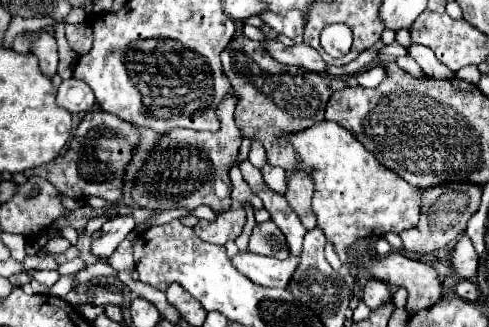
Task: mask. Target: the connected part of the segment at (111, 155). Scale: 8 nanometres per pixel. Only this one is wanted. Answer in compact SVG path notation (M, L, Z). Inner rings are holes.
M103 110L89 112L81 120L67 152L63 156L57 156L49 164L37 166L31 172L47 178L63 196L69 196L73 200L87 200L89 196L99 196L107 202L119 202L123 172L131 160L131 148L137 144L137 140L139 136L129 122Z

